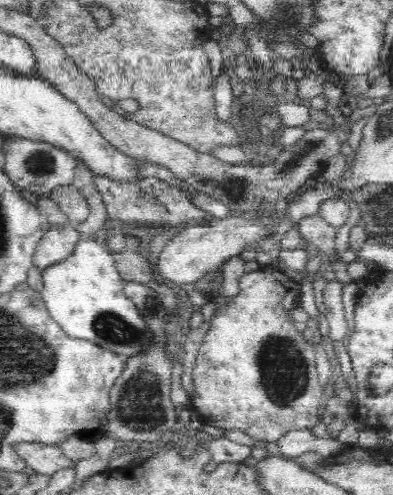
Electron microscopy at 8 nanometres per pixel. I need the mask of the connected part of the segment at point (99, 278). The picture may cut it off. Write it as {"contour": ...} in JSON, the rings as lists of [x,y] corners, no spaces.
{"contour":[[[101,236],[81,238],[75,251],[65,260],[44,268],[42,270],[43,289],[40,293],[50,316],[67,335],[93,341],[103,349],[125,355],[126,360],[128,356],[152,347],[154,343],[152,336],[155,334],[149,332],[143,316],[137,311],[135,304],[125,295],[124,280],[116,269],[113,253],[105,248],[104,240],[101,238]]]}

